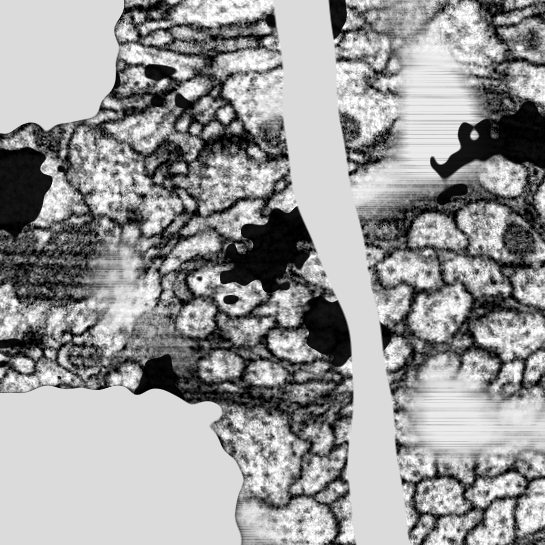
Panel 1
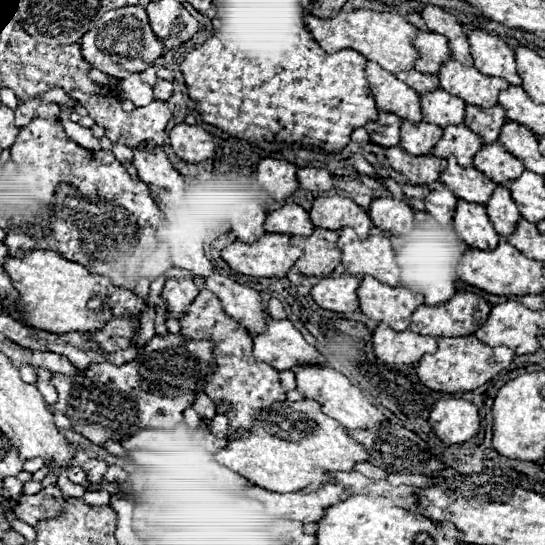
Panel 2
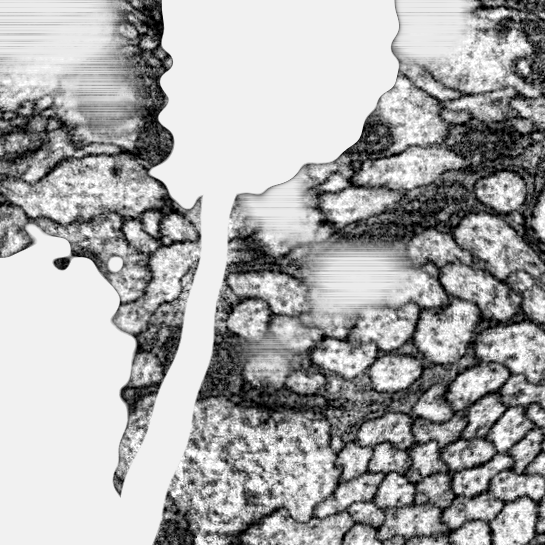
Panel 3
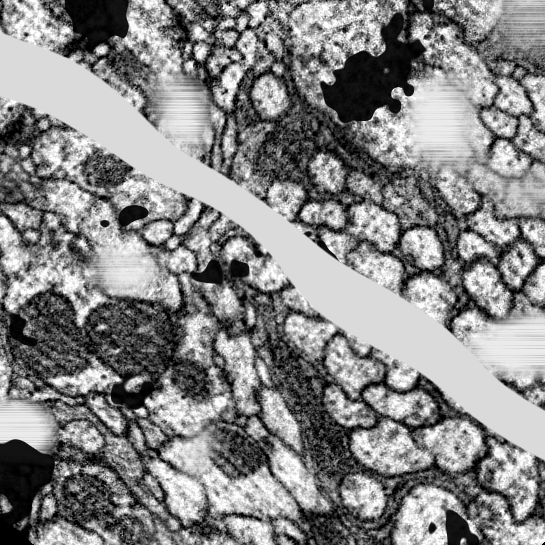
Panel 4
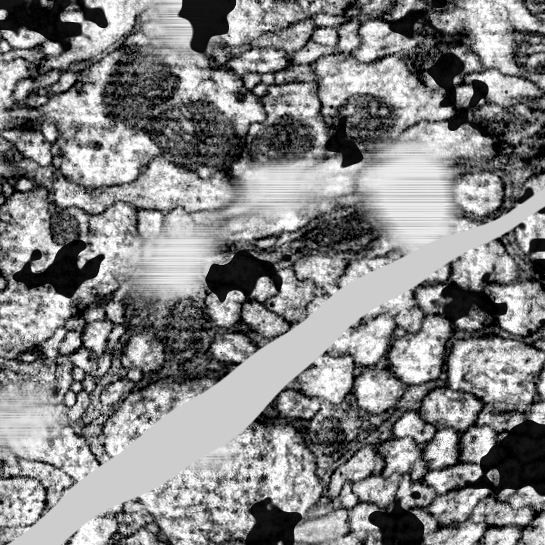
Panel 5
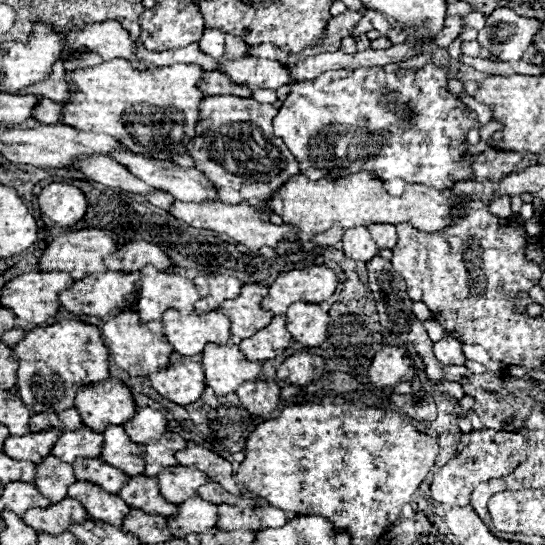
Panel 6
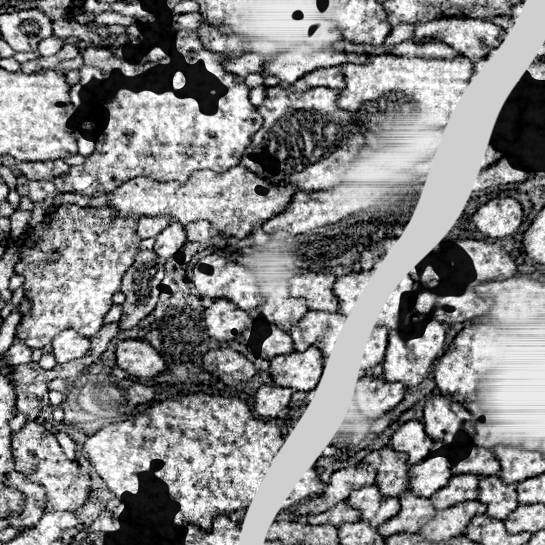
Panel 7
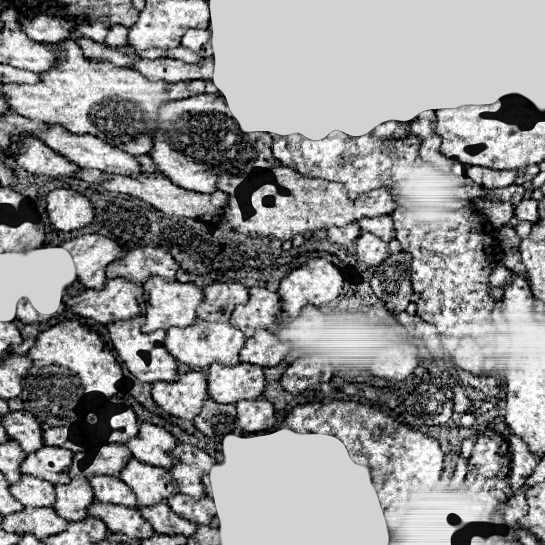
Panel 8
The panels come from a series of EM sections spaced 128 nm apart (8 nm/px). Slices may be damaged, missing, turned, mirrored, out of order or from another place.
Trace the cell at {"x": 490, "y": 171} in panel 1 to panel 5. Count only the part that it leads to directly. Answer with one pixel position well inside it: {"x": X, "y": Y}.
{"x": 478, "y": 194}

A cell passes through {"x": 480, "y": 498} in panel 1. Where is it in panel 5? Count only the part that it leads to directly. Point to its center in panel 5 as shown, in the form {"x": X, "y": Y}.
{"x": 460, "y": 536}

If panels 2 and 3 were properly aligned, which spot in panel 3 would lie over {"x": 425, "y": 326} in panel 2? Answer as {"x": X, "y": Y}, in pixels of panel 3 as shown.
{"x": 457, "y": 270}

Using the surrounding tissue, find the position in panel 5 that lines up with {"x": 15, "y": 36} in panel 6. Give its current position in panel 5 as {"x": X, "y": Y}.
{"x": 515, "y": 15}

